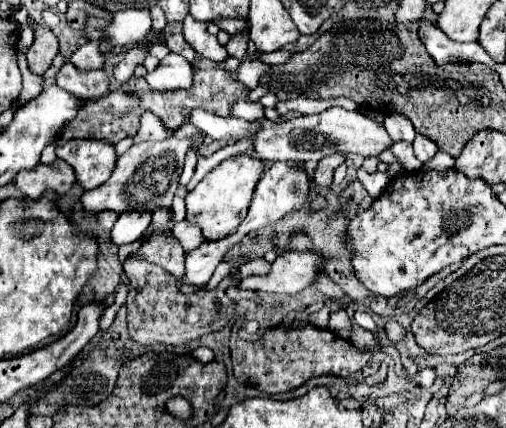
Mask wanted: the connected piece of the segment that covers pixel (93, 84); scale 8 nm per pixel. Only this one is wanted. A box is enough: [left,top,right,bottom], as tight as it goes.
[57,63,109,101]

